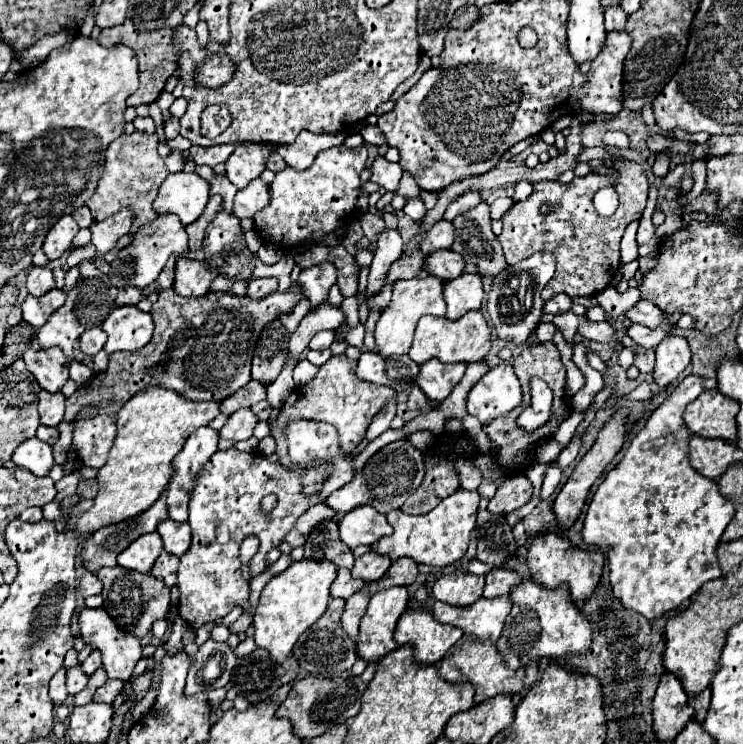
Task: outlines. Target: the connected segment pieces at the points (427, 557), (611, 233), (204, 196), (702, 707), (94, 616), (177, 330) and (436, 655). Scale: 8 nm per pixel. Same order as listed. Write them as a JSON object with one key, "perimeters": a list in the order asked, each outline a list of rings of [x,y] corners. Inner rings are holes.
{"perimeters":[[[[460,489],[454,495],[450,495],[448,499],[442,499],[436,509],[432,509],[430,513],[420,515],[420,517],[406,515],[400,509],[394,509],[386,515],[388,523],[394,527],[394,533],[390,537],[380,539],[374,545],[374,551],[380,555],[388,555],[392,561],[396,561],[400,557],[410,557],[422,565],[434,565],[434,567],[452,565],[458,559],[462,559],[464,553],[468,551],[470,533],[476,525],[478,503],[480,503],[478,491]]],[[[628,159],[614,162],[613,166],[618,171],[618,179],[614,183],[614,187],[616,187],[616,191],[620,195],[620,207],[610,217],[598,215],[598,211],[592,205],[594,193],[598,189],[612,184],[610,173],[607,175],[588,173],[586,177],[574,177],[574,181],[568,183],[568,185],[562,185],[558,181],[538,181],[538,183],[534,183],[532,195],[526,201],[514,203],[514,207],[508,211],[508,215],[504,215],[504,219],[502,219],[504,229],[498,235],[498,241],[502,245],[506,263],[518,263],[518,261],[522,261],[522,259],[526,259],[526,257],[530,257],[530,255],[534,255],[538,251],[552,251],[556,255],[556,275],[550,279],[550,283],[546,285],[546,289],[542,293],[544,301],[550,301],[558,293],[566,293],[570,297],[576,297],[576,295],[582,295],[582,297],[596,295],[596,293],[600,293],[602,289],[608,287],[608,283],[614,279],[616,271],[620,269],[620,239],[622,239],[626,227],[632,221],[638,221],[642,217],[644,209],[646,209],[648,177],[646,177],[646,173],[644,173],[640,163],[634,163],[634,161],[628,161]],[[542,203],[550,205],[550,211],[544,213],[544,215],[540,211]]],[[[184,171],[182,173],[172,173],[160,185],[158,197],[154,199],[154,211],[158,215],[176,215],[182,221],[182,225],[190,225],[202,215],[202,211],[208,203],[208,197],[210,197],[210,183],[204,181],[200,175],[184,173]]],[[[704,689],[702,693],[688,697],[688,703],[694,707],[694,719],[698,723],[704,723],[704,719],[706,719],[706,713],[710,707],[710,693],[712,693],[710,689]]],[[[82,609],[80,613],[80,633],[84,643],[92,645],[92,649],[98,649],[102,653],[102,667],[108,675],[108,679],[120,679],[128,681],[134,673],[136,663],[142,657],[142,641],[130,633],[124,633],[120,627],[116,627],[110,619],[110,615],[100,609]]],[[[292,283],[288,293],[276,291],[276,295],[268,295],[260,301],[232,293],[206,293],[204,297],[188,299],[176,295],[172,289],[160,291],[150,311],[156,325],[152,341],[134,353],[112,353],[108,369],[66,399],[66,419],[76,417],[82,407],[98,407],[96,415],[74,423],[72,443],[78,447],[82,465],[96,469],[106,465],[108,451],[116,437],[118,411],[146,385],[172,389],[192,401],[224,401],[228,395],[248,385],[252,379],[252,353],[260,331],[282,313],[290,313],[300,299],[302,295],[296,283]]],[[[430,609],[406,611],[396,625],[394,639],[398,645],[412,643],[418,663],[434,665],[464,635],[460,627],[438,623]]]]}

